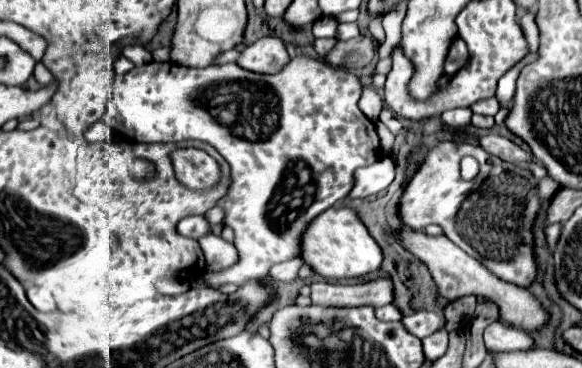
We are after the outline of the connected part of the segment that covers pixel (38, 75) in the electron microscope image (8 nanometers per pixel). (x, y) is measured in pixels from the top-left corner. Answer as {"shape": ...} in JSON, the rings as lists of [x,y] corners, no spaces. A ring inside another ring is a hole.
{"shape":[[[41,61],[35,65],[35,73],[33,73],[33,75],[35,75],[35,79],[37,79],[41,85],[49,85],[49,83],[53,81],[51,71],[49,71]]]}

